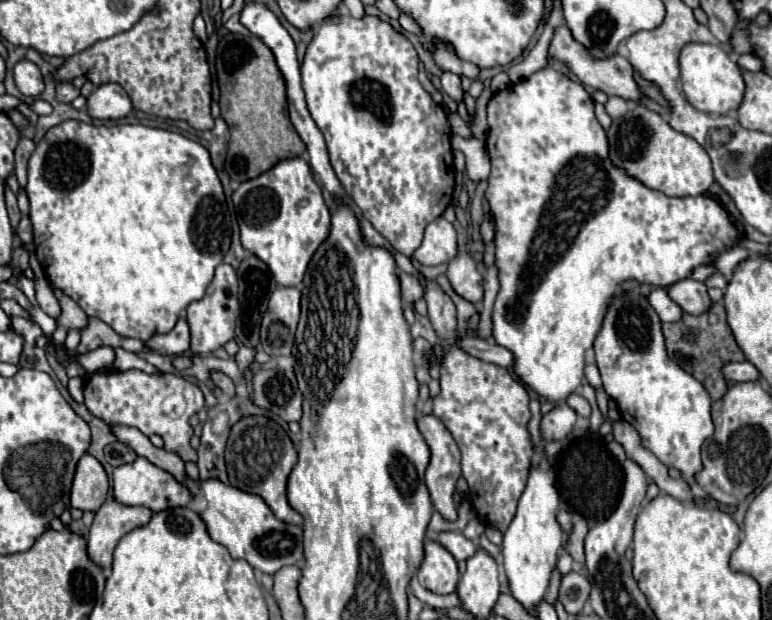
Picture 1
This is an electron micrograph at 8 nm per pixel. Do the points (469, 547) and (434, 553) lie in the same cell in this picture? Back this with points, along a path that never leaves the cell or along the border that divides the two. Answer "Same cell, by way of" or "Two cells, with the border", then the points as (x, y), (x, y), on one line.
Two cells, with the border (434, 538), (439, 545), (445, 547), (453, 555), (457, 562)

